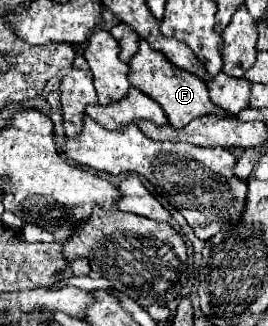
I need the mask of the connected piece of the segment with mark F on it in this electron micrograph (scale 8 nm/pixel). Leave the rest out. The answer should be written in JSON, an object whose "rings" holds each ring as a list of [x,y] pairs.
{"rings":[[[145,40],[139,42],[139,50],[129,60],[129,82],[159,104],[163,108],[169,124],[175,128],[187,126],[193,118],[199,118],[199,116],[207,116],[207,114],[221,116],[223,114],[221,108],[213,106],[213,102],[209,100],[207,86],[201,78],[197,78],[195,74],[189,74],[185,70],[177,70],[177,66],[169,64],[167,58],[163,54],[157,54],[157,50],[153,50]]]}

